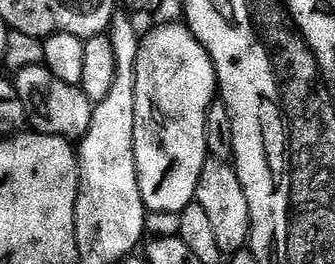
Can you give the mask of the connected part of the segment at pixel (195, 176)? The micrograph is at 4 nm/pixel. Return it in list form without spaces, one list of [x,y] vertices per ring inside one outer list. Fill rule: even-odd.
[[[185,23],[164,24],[141,37],[136,58],[134,153],[147,213],[180,214],[195,203],[208,153],[206,118],[219,91],[218,72],[206,47]]]

